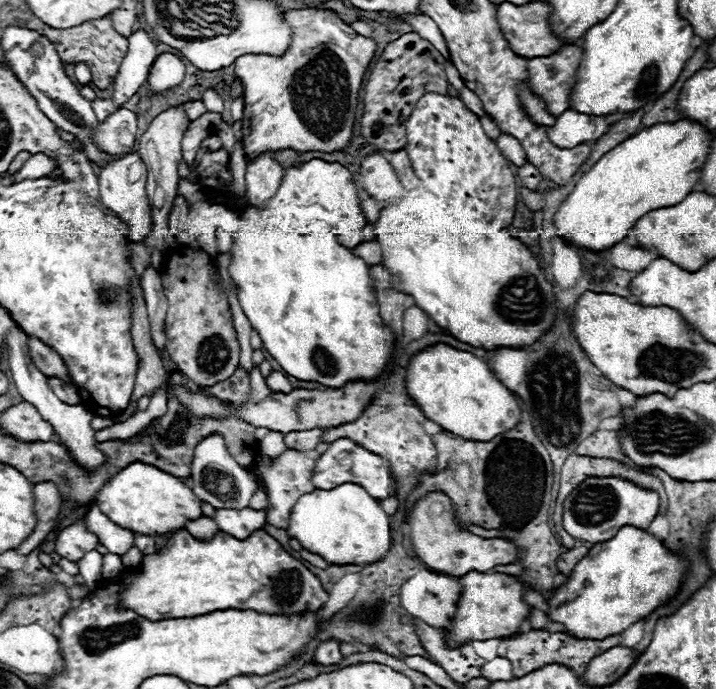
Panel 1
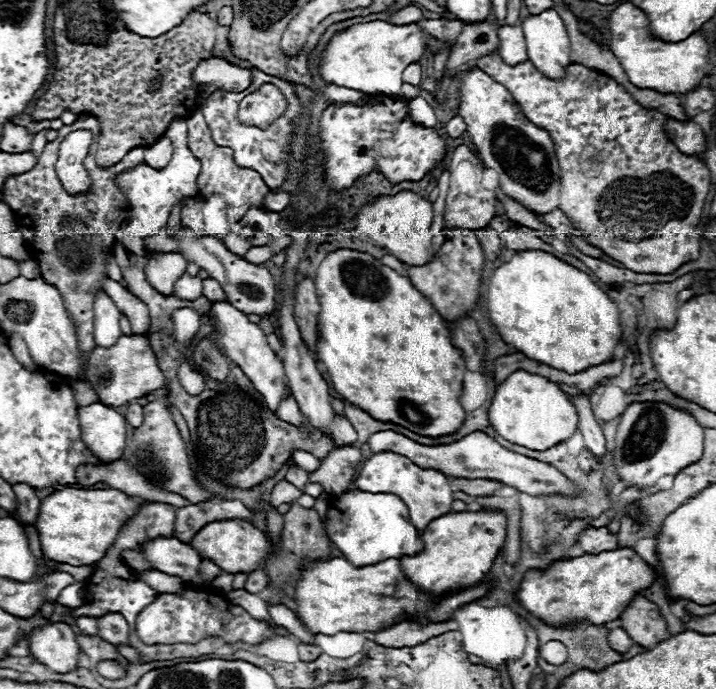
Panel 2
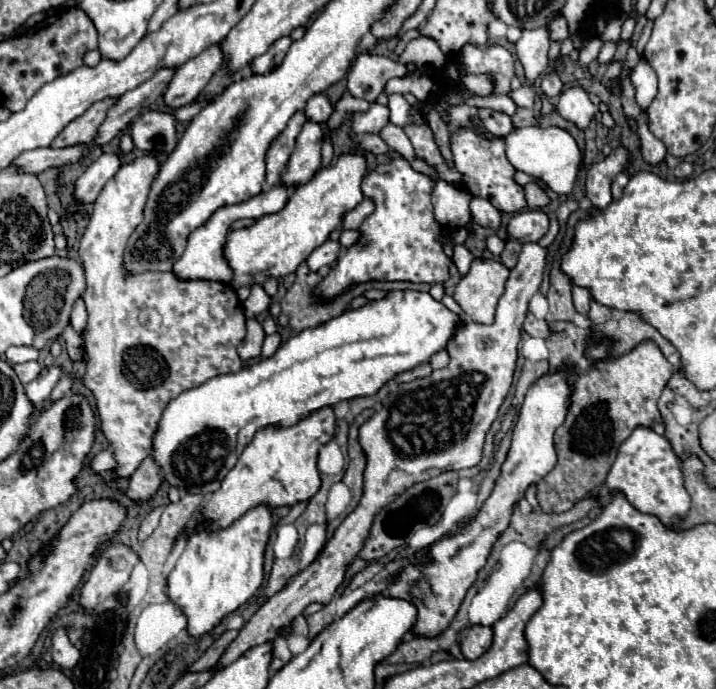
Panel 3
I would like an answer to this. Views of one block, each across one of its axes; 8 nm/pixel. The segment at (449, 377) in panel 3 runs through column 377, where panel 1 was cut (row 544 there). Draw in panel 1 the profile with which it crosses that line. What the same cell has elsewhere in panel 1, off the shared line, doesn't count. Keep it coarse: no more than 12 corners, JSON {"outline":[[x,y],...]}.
{"outline":[[424,496],[410,542],[436,572],[464,576],[518,562],[518,548],[454,524],[450,500]]}

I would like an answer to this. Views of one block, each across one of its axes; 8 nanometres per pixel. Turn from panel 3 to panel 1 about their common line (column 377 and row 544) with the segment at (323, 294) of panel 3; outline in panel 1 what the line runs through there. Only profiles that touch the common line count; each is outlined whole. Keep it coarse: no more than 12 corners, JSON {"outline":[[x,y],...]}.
{"outline":[[188,530],[146,556],[122,604],[150,620],[328,600],[268,532]]}

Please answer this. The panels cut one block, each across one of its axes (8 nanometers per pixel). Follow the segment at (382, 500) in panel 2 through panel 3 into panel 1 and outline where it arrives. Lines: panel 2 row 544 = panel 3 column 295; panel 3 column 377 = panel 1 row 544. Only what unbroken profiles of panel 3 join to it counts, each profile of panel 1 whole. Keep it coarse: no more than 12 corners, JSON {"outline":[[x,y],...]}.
{"outline":[[358,484],[294,504],[288,536],[328,564],[374,564],[390,516]]}

